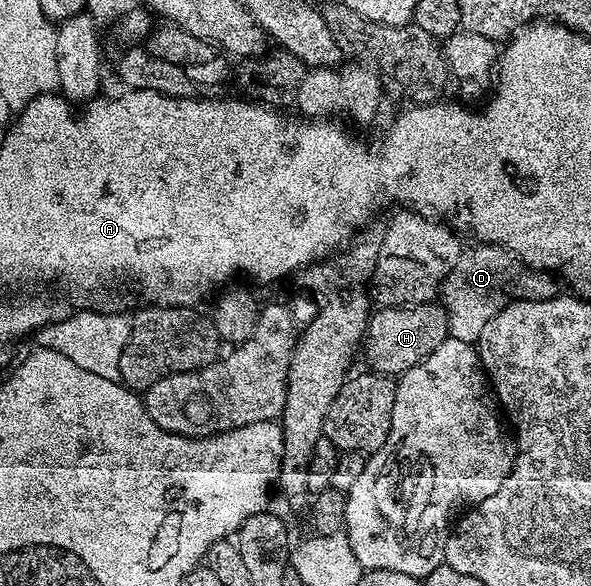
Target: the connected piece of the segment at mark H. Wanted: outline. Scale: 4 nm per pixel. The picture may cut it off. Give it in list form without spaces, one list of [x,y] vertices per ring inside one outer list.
[[[437,301],[419,306],[383,306],[375,309],[366,324],[364,354],[371,371],[387,376],[401,376],[408,368],[420,364],[424,356],[432,356],[440,344],[450,337],[445,306]]]

